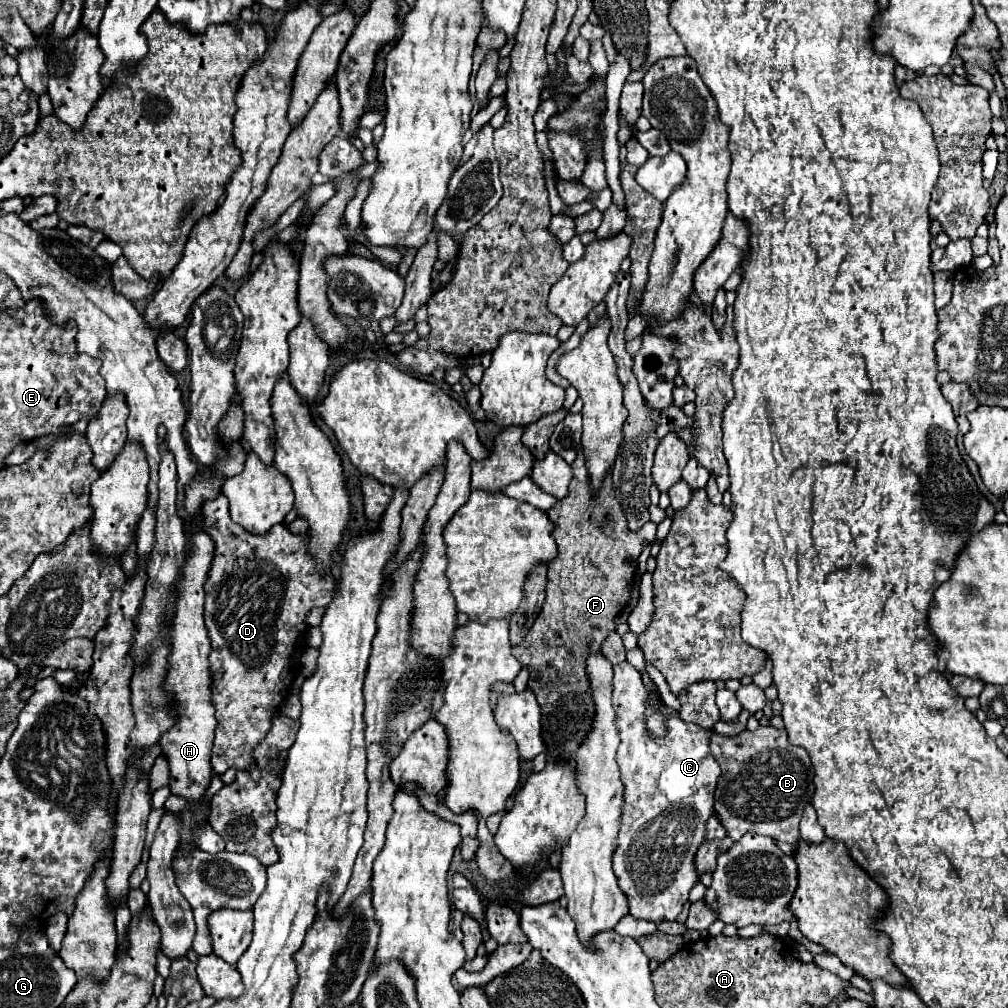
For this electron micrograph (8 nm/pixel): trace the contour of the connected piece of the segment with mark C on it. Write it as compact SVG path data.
M628 661L614 665L612 687L612 705L616 711L616 729L620 735L616 761L620 767L620 779L624 783L624 813L618 835L618 851L614 853L614 873L620 889L628 897L630 915L660 925L664 921L678 919L684 903L688 901L690 889L700 881L694 857L698 847L706 839L706 821L714 815L714 791L722 771L710 755L708 745L704 743L704 729L698 729L696 723L678 719L678 711L674 711L672 707L660 707L660 711L668 715L666 735L654 737L650 733L650 729L646 727L650 695L644 689L640 673Z

